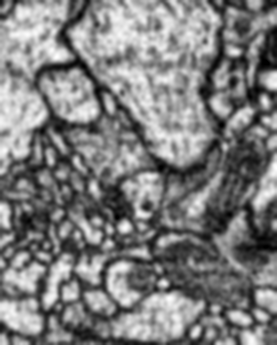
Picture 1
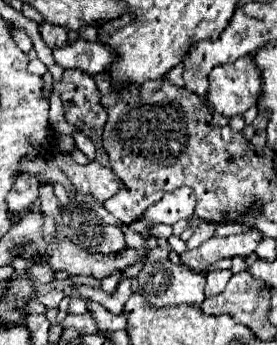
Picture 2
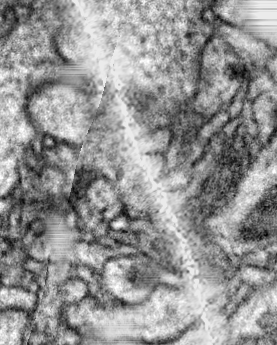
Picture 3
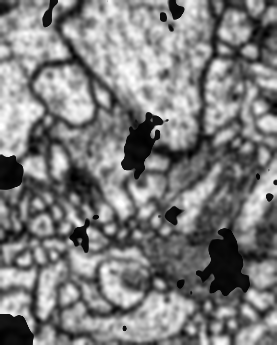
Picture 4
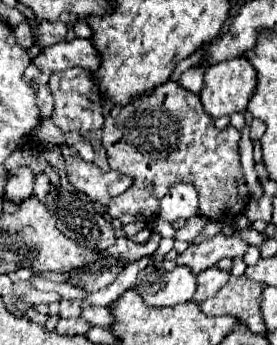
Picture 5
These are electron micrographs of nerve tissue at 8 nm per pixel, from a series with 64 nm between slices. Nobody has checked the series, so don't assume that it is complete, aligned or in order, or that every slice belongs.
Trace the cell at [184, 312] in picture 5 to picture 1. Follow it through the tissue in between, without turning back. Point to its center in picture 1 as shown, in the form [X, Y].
[164, 317]

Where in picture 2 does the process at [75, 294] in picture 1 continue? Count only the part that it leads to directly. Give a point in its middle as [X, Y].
[246, 300]

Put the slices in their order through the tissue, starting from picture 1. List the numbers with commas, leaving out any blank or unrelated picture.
1, 4, 3, 5, 2

